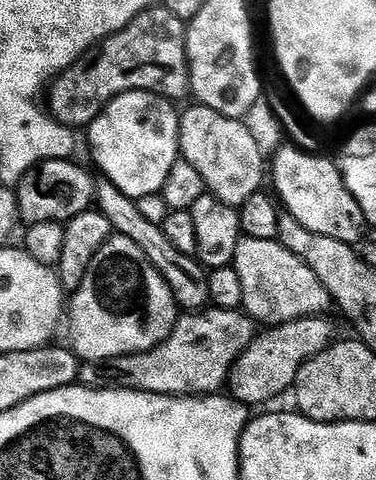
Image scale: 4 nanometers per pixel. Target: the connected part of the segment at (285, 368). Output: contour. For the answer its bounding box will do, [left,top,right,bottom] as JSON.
[229,316,336,408]

